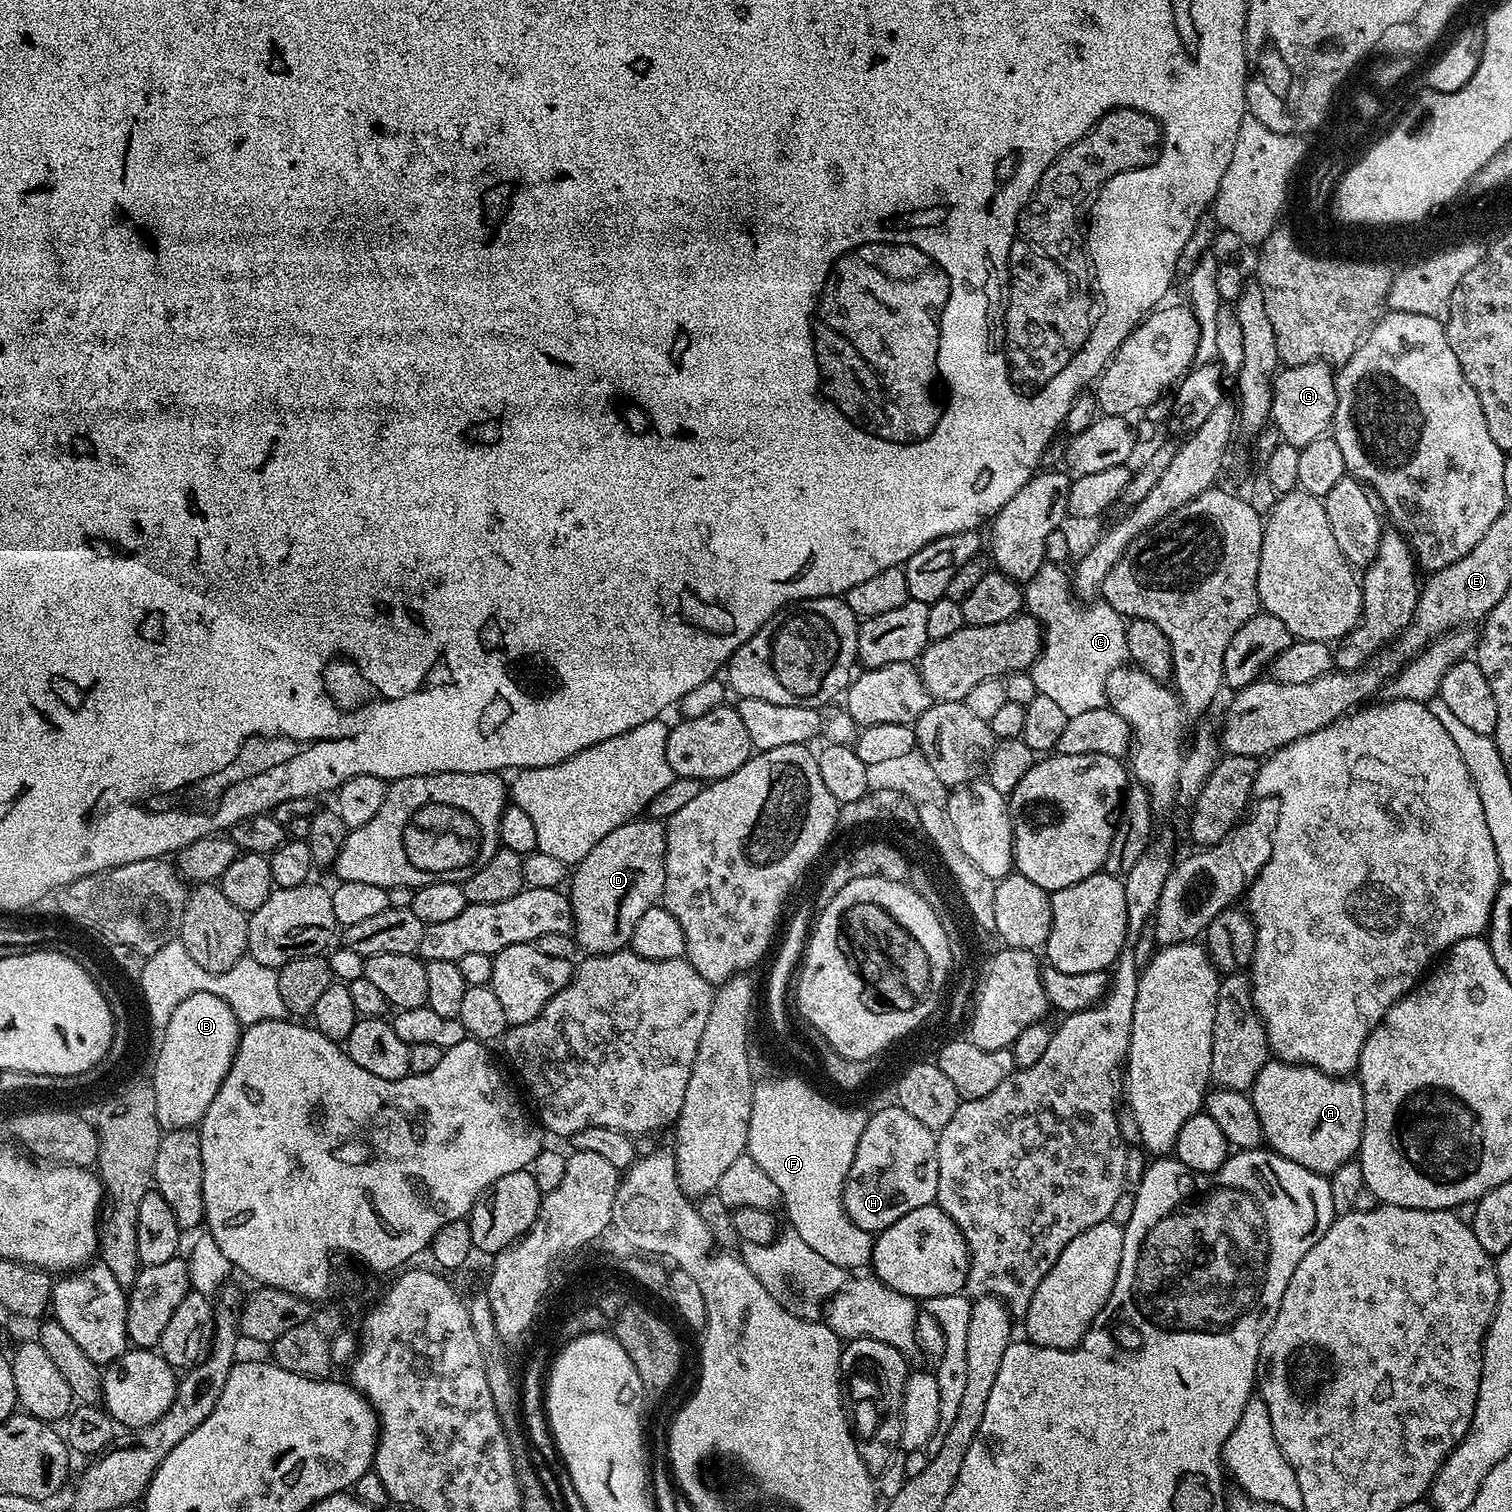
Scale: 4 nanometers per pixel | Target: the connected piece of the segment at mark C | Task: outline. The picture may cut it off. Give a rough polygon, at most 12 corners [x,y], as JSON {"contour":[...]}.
{"contour":[[1044,563],[1024,605],[1044,633],[1031,666],[1066,714],[1107,705],[1128,661],[1127,621],[1085,604]]}

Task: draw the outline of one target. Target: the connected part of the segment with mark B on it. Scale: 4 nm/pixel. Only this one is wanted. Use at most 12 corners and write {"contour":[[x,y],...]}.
{"contour":[[222,998],[170,1014],[150,1079],[164,1132],[196,1128],[240,1045]]}

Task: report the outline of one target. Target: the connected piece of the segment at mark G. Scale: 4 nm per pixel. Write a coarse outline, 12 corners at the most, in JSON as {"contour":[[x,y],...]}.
{"contour":[[1323,360],[1284,366],[1272,382],[1271,427],[1302,449],[1336,417]]}

